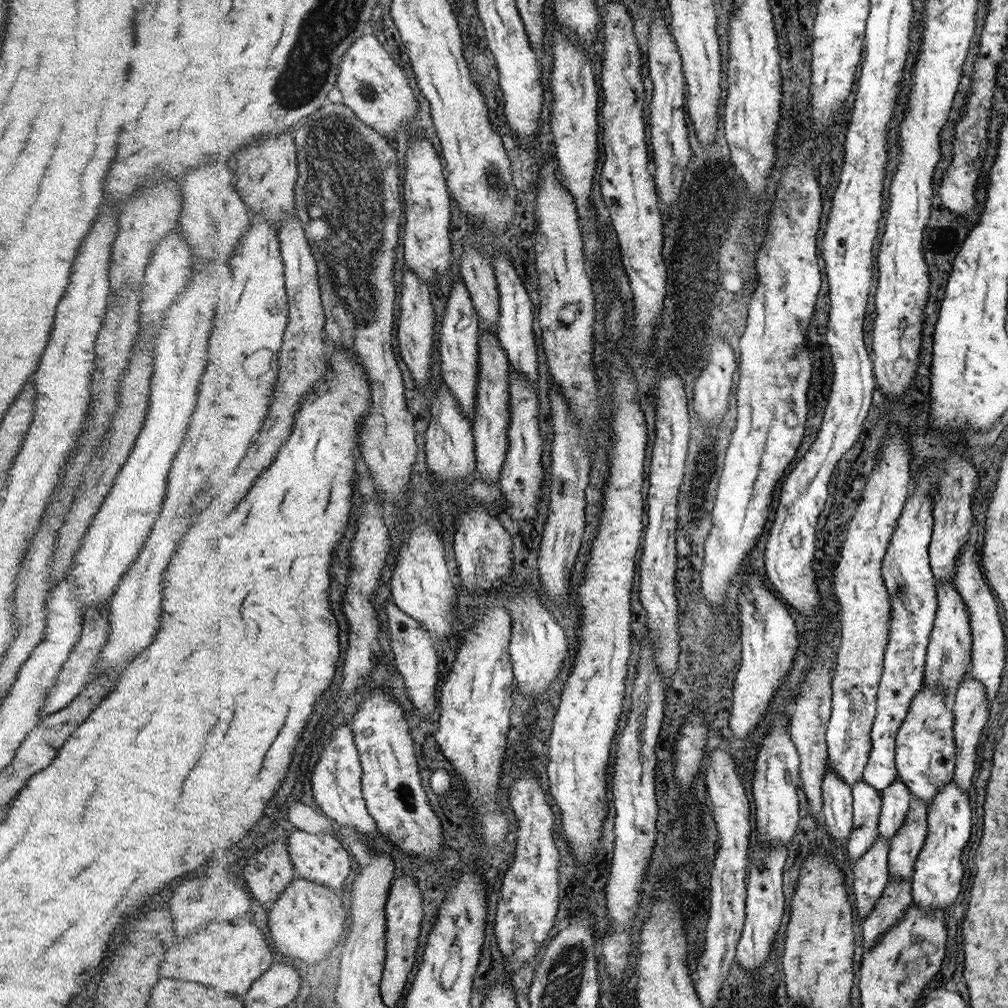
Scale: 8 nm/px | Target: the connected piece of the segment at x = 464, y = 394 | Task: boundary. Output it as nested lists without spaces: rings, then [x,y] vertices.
[[[460,281],[454,286],[441,328],[440,354],[443,379],[452,394],[460,401],[464,417],[468,417],[473,424],[479,387],[479,317],[465,282]]]

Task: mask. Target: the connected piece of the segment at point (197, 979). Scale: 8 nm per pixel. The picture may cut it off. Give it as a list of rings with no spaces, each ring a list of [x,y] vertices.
[[[244,917],[236,923],[209,924],[192,938],[184,938],[180,944],[172,945],[160,965],[160,975],[164,980],[190,980],[212,990],[224,991],[226,988],[232,994],[246,996],[254,984],[274,967],[274,960],[268,935],[252,922],[251,917]]]

